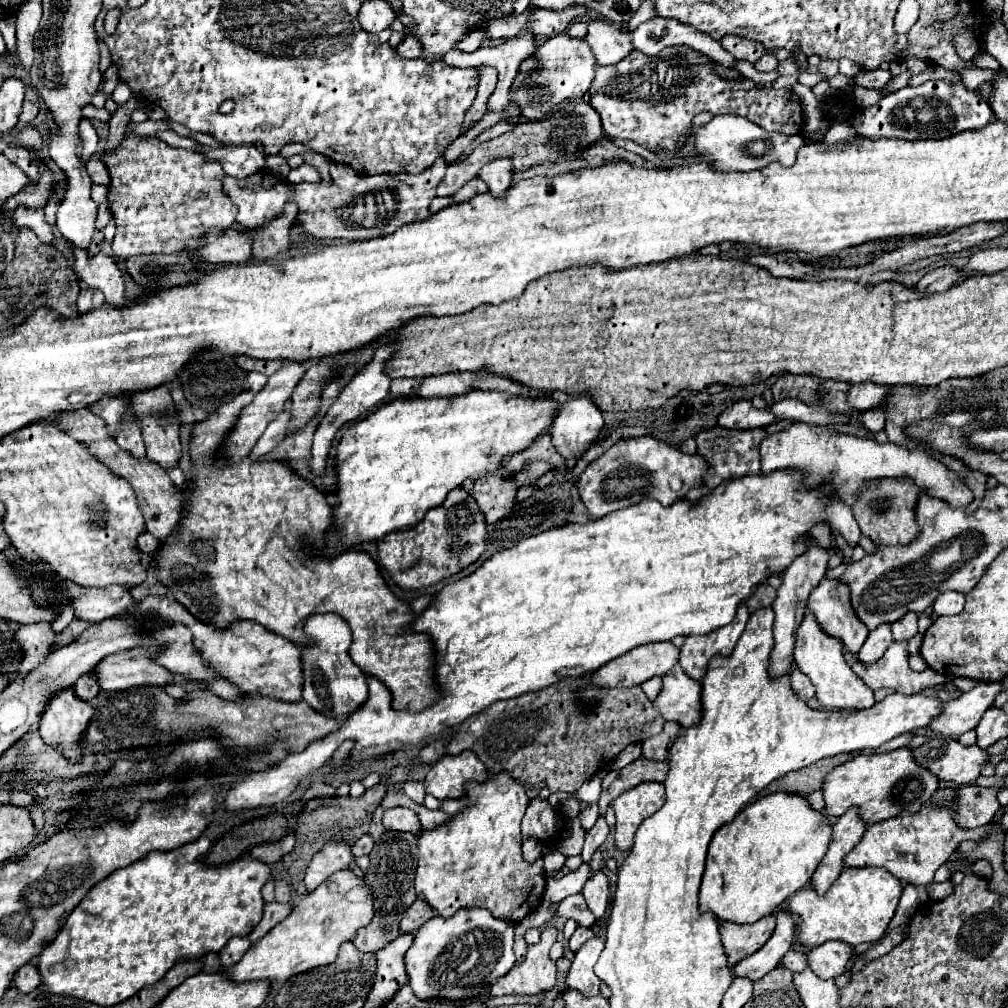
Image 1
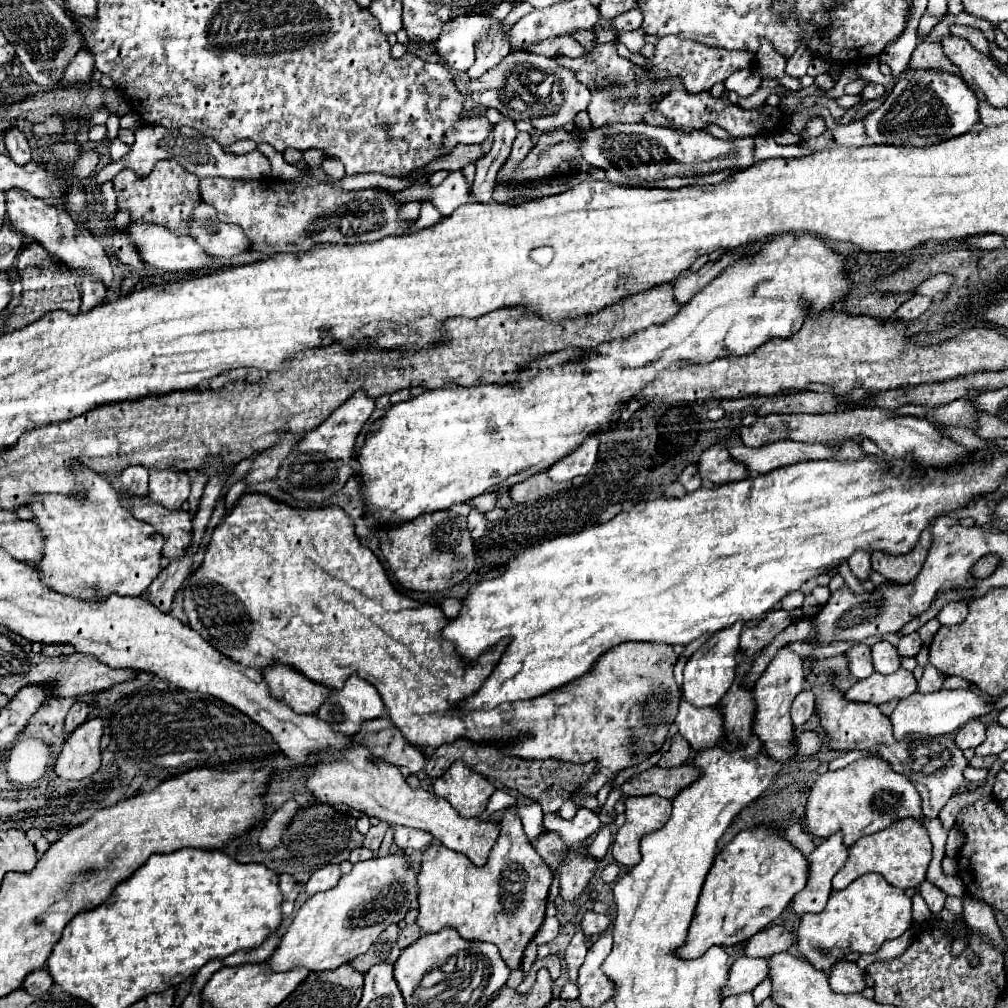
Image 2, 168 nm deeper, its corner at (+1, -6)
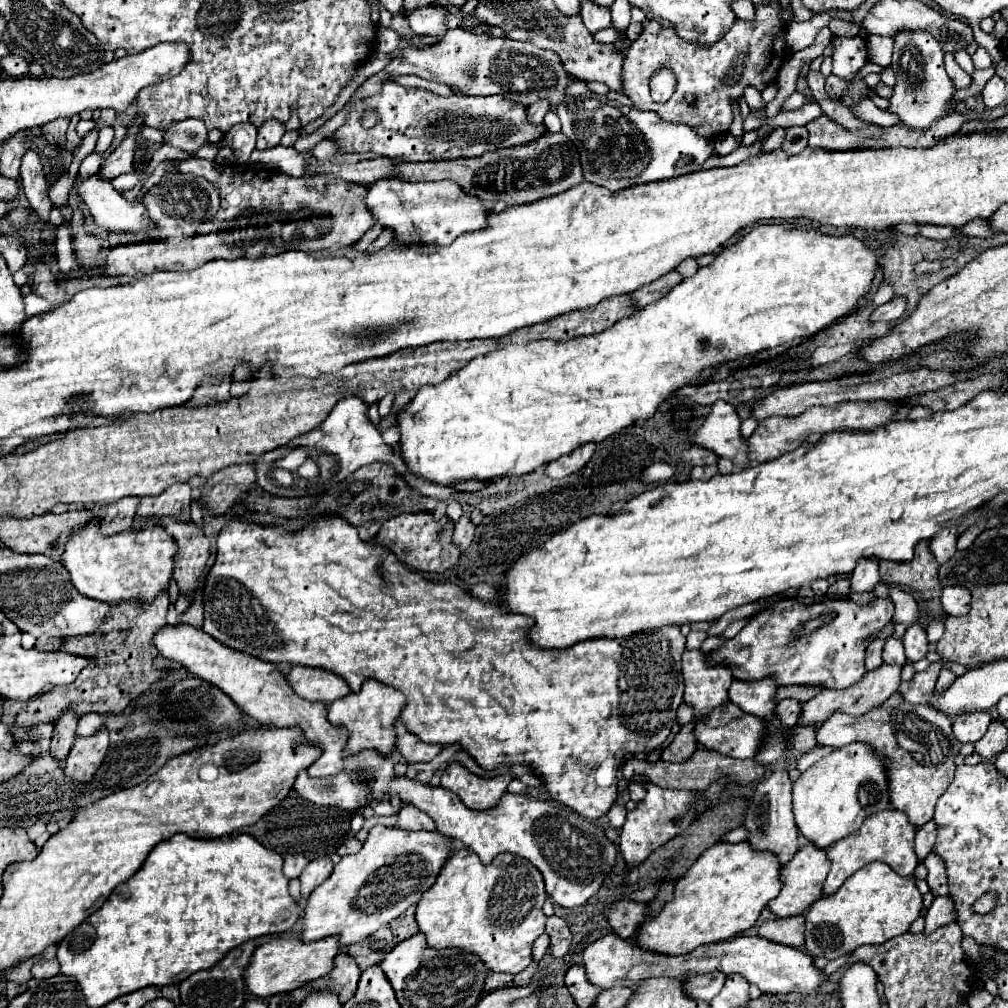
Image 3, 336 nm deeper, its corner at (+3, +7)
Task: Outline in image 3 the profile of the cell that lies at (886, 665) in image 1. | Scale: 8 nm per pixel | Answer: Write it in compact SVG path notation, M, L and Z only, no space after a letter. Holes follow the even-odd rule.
M881 665L869 673L865 673L865 677L857 683L857 685L851 685L849 689L841 689L841 691L835 691L835 689L823 689L819 691L813 699L805 701L801 705L801 719L805 723L825 723L835 711L843 711L847 715L853 715L853 717L859 717L863 713L869 713L871 709L883 705L899 687L901 683L901 667L893 667L893 665Z

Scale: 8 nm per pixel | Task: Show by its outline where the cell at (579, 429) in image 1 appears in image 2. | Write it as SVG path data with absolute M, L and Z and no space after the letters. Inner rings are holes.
M589 434L589 438L585 438L585 442L581 442L581 446L577 446L571 454L567 454L565 458L561 458L559 462L555 462L549 468L549 478L555 482L565 482L571 480L579 474L587 474L593 464L597 462L597 446L599 440L595 434Z

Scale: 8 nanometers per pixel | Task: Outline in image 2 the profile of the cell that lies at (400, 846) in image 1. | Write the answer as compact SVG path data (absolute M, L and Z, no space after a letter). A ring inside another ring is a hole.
M391 924L385 928L385 932L377 938L377 944L373 944L365 954L351 960L351 966L359 972L367 972L373 964L379 962L395 962L399 958L399 946L397 946L397 934L399 924Z

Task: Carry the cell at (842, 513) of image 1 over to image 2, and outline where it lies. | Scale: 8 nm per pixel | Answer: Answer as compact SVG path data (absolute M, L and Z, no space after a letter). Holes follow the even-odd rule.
M855 550L849 558L849 568L857 578L867 578L869 570L871 570L871 560L869 560L869 552L865 550Z

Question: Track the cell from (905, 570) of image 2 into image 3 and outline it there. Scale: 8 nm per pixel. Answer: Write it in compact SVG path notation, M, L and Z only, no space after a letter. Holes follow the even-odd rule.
M925 541L925 545L917 545L915 559L905 565L897 565L893 561L879 561L879 571L881 571L883 583L887 583L887 585L895 583L895 585L909 587L915 593L921 593L925 603L933 603L933 607L925 607L927 621L931 621L931 619L945 621L945 617L947 617L941 607L941 601L939 601L943 587L939 585L937 569L939 569L939 563L931 555L927 541Z

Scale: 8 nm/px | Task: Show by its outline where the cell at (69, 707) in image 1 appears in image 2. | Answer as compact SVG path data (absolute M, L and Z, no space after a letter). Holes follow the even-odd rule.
M101 718L83 722L71 734L65 736L61 754L55 762L55 774L65 780L83 780L99 770L101 752L99 742L103 736Z

